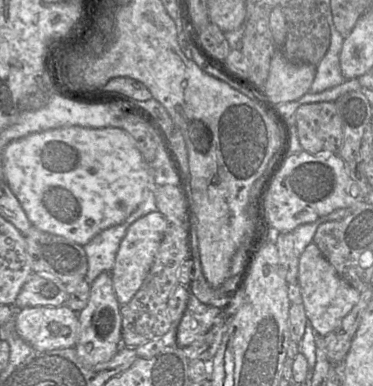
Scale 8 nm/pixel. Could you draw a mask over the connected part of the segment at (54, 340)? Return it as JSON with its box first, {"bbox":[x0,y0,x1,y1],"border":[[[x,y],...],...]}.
{"bbox":[16,305,79,351],"border":[[[66,305],[27,307],[16,310],[18,335],[34,351],[51,351],[74,347],[79,335],[77,313]]]}

